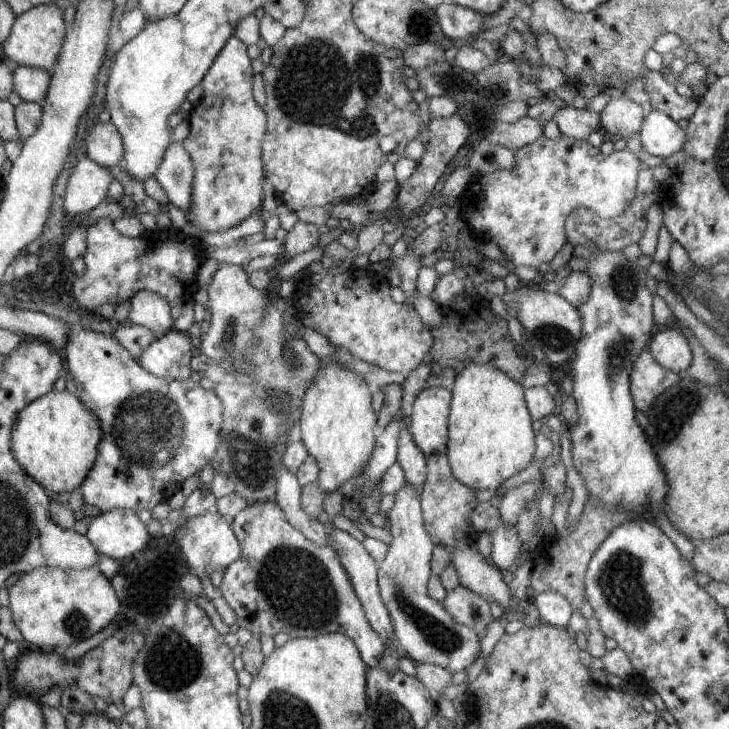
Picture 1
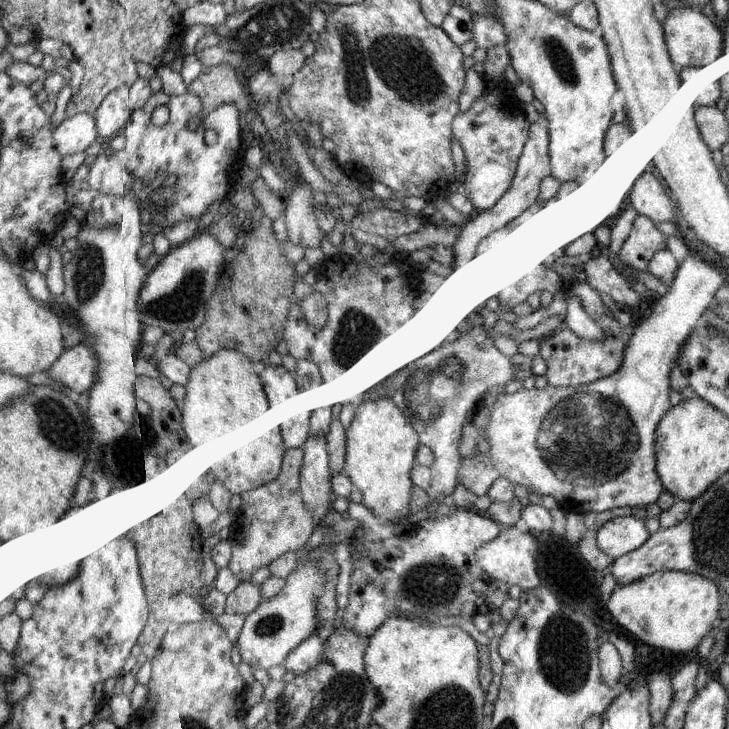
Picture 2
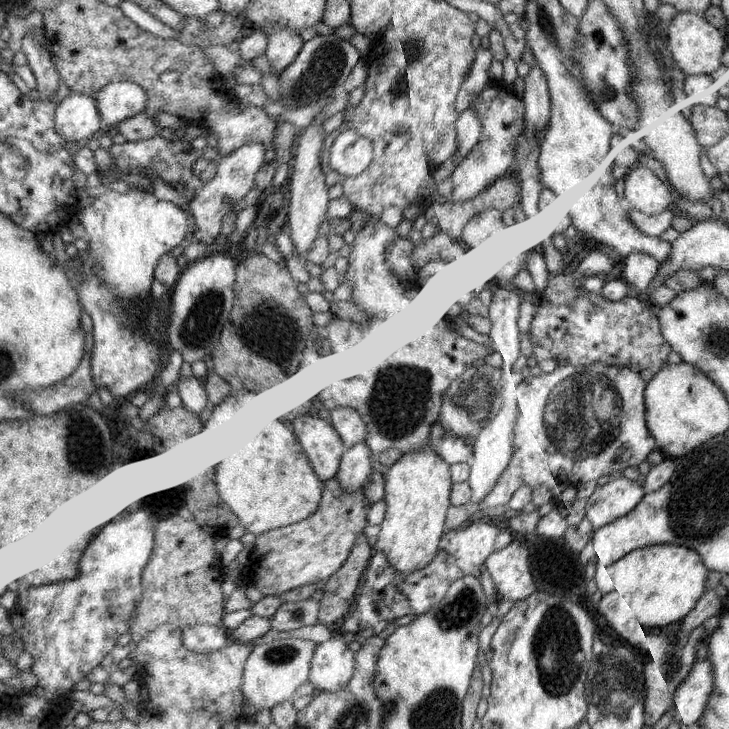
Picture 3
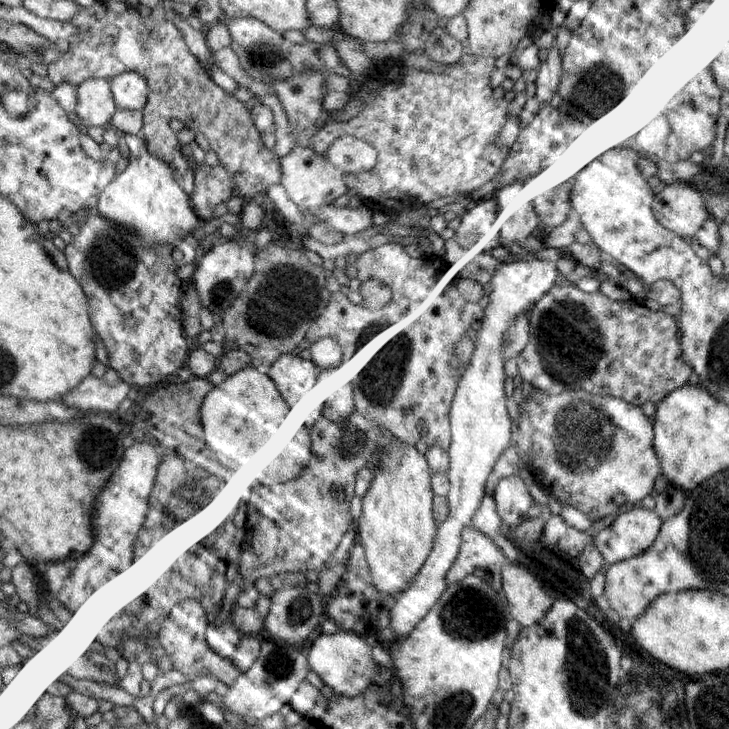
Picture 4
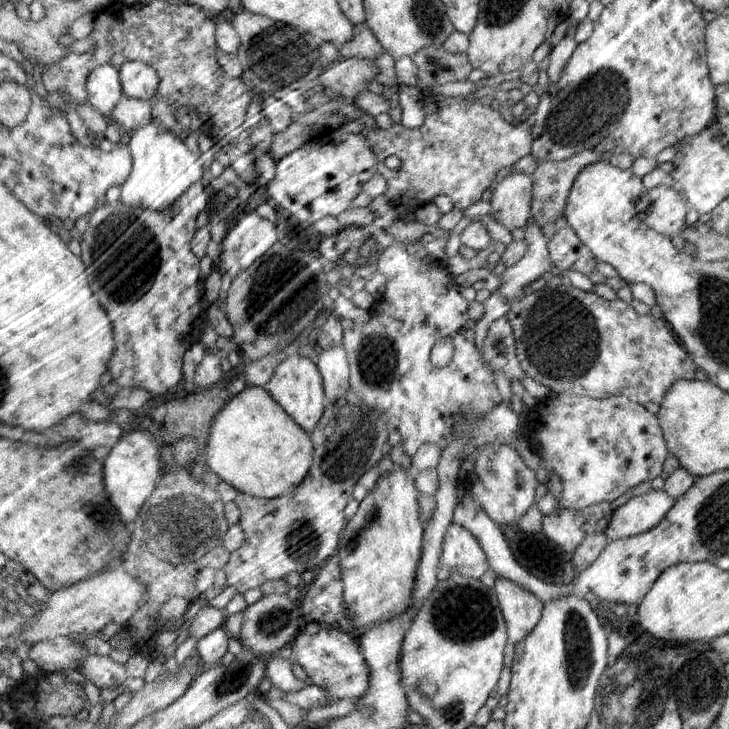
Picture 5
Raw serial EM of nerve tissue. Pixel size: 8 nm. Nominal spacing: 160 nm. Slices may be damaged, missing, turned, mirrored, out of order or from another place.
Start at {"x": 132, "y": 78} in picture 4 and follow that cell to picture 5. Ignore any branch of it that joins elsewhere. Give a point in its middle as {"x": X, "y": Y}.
{"x": 141, "y": 81}

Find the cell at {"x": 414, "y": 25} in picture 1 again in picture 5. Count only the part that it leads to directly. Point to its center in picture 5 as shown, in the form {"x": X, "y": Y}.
{"x": 404, "y": 16}

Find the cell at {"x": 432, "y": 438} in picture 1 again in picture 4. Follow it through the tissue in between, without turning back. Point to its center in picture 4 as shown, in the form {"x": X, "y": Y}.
{"x": 296, "y": 377}

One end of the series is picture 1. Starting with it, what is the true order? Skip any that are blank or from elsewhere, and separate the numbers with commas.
1, 2, 3, 4, 5

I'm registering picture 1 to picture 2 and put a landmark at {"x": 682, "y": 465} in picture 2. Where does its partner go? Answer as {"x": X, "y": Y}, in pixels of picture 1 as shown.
{"x": 61, "y": 453}

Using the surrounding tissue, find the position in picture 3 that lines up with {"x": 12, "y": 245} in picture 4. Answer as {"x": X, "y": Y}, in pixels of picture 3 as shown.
{"x": 9, "y": 244}

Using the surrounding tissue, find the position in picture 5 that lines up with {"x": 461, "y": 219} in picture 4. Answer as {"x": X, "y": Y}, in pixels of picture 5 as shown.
{"x": 462, "y": 225}

